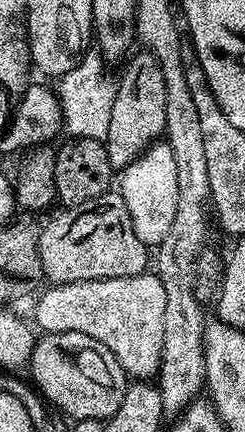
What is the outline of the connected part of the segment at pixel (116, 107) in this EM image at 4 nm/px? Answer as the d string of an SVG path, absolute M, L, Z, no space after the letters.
M144 51L135 53L124 62L126 65L121 73L121 81L119 77L116 82L117 94L111 107L111 127L107 127L103 142L107 159L117 171L130 165L165 132L167 87L163 83L163 71L151 54Z

